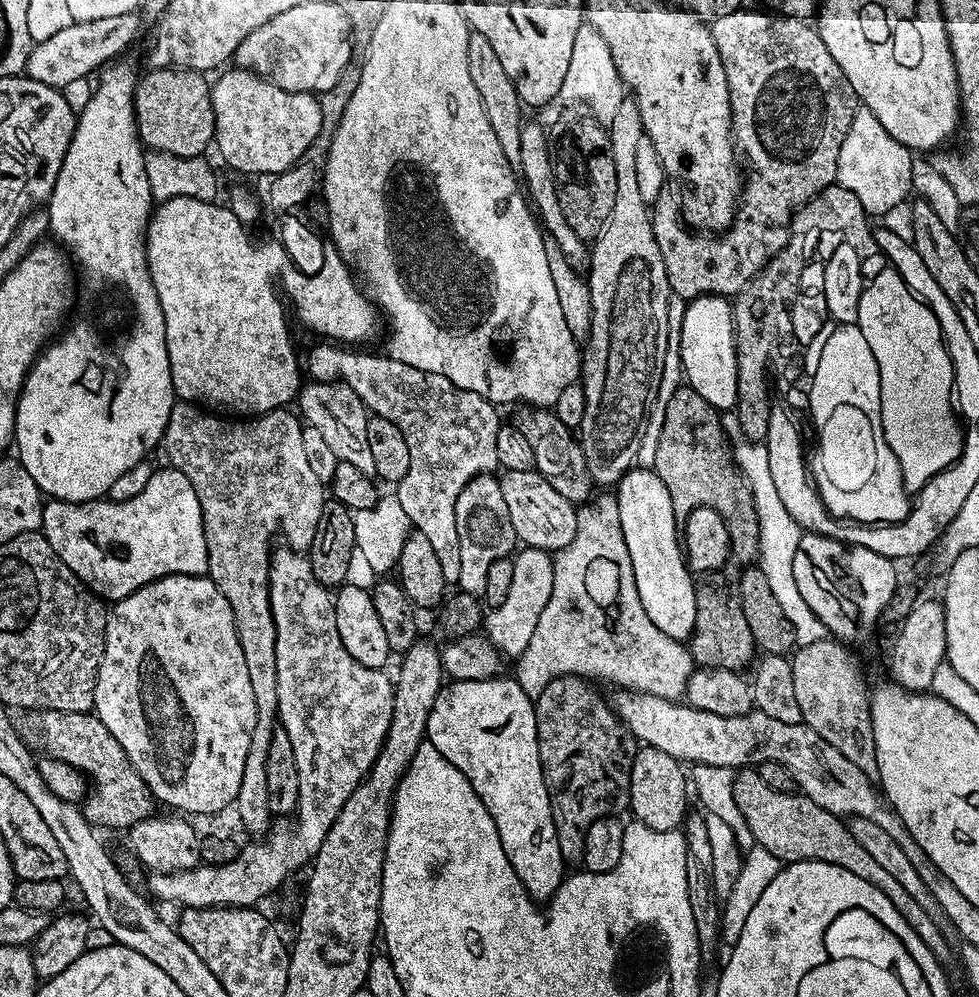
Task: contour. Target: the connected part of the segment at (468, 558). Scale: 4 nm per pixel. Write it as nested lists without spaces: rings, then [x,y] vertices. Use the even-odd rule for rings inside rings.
[[[483,472],[466,482],[462,494],[458,494],[456,525],[462,554],[459,591],[483,597],[489,567],[499,559],[511,557],[518,544],[516,531],[510,522],[510,510],[506,510],[506,498],[502,498],[502,486],[493,473]]]

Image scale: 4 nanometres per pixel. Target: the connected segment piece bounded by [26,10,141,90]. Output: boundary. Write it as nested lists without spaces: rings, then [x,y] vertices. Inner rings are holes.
[[[136,10],[126,14],[118,14],[115,18],[96,18],[94,22],[73,22],[54,34],[54,38],[46,38],[41,44],[33,43],[32,53],[28,59],[26,75],[32,80],[42,82],[51,88],[67,89],[67,84],[88,76],[92,71],[103,69],[113,63],[140,36],[140,16]]]

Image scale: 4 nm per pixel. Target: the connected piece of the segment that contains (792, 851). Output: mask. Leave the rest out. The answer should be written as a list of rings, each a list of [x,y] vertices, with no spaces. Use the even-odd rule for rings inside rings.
[[[748,766],[736,772],[734,782],[734,800],[738,802],[738,808],[742,810],[742,816],[746,818],[746,824],[750,826],[752,840],[759,847],[770,850],[774,858],[781,862],[793,864],[799,860],[817,860],[818,862],[830,862],[834,866],[842,866],[842,870],[850,870],[850,874],[858,874],[858,878],[866,878],[910,922],[910,926],[926,942],[926,946],[934,954],[938,963],[951,966],[957,963],[957,953],[948,945],[946,937],[940,933],[940,924],[922,906],[918,906],[918,901],[903,888],[902,882],[890,870],[883,868],[878,861],[866,850],[866,846],[850,834],[847,823],[841,817],[834,815],[830,810],[818,806],[809,796],[801,794],[799,791],[779,792],[774,790],[774,786],[766,786],[762,782],[759,771],[755,767]]]

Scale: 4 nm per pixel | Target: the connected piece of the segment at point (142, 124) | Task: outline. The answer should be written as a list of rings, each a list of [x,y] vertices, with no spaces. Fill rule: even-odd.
[[[153,68],[147,73],[149,76],[141,75],[136,86],[136,129],[140,135],[141,141],[145,149],[153,152],[165,152],[166,154],[174,154],[182,158],[190,158],[191,156],[203,157],[207,148],[211,149],[214,144],[216,135],[216,119],[214,118],[214,106],[212,105],[212,84],[209,77],[203,72],[195,72],[194,70],[186,70],[185,68]]]

